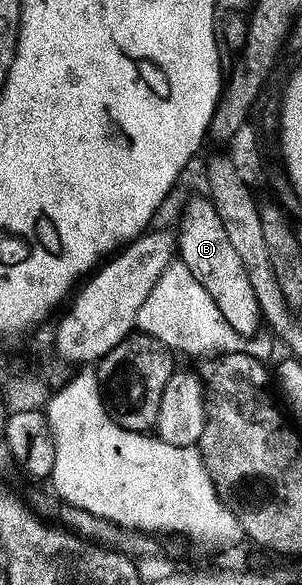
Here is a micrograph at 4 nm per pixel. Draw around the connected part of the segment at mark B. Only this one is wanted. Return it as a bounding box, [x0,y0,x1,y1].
[175,197,262,336]

